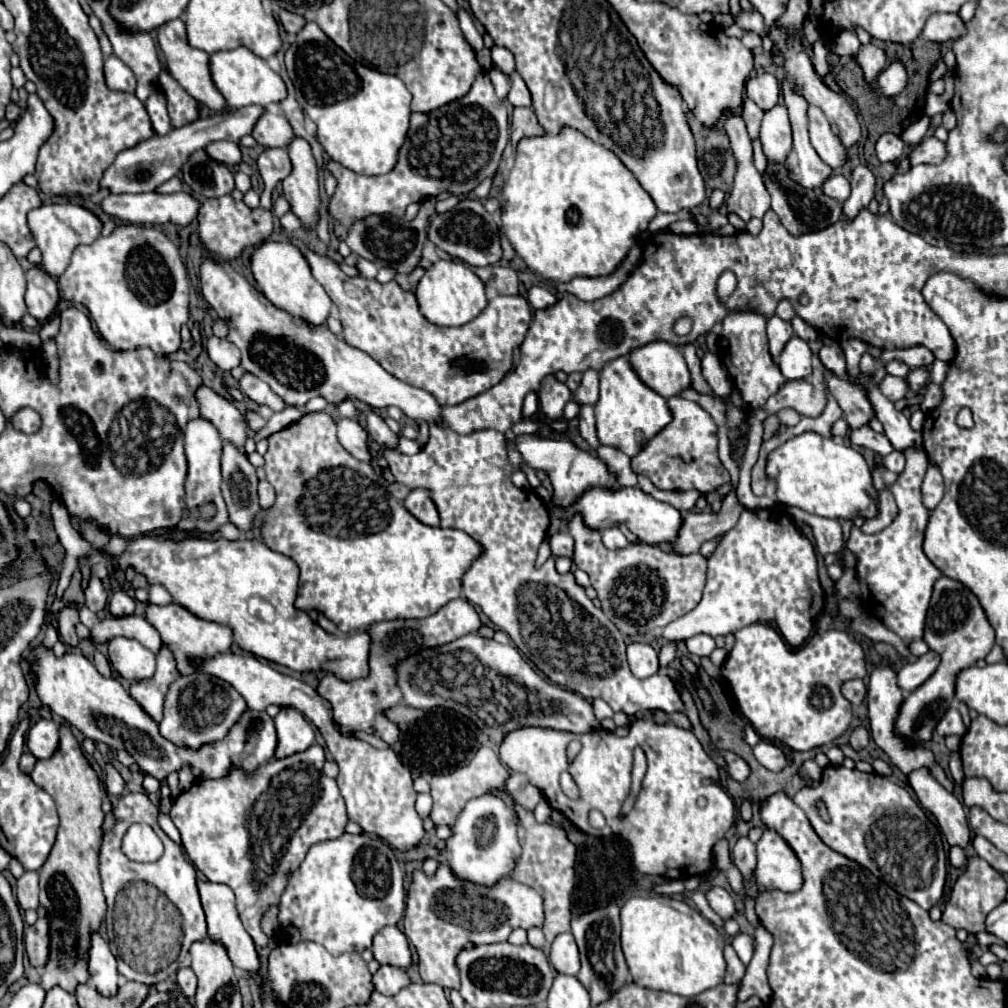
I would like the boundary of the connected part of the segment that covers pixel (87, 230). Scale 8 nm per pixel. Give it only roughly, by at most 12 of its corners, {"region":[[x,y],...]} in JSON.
{"region":[[71,203],[41,205],[29,229],[51,277],[65,273],[77,245],[101,221]]}

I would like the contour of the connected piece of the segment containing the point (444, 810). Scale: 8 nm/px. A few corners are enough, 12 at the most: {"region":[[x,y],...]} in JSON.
{"region":[[491,747],[431,779],[435,827],[453,827],[463,805],[505,789],[507,769]]}

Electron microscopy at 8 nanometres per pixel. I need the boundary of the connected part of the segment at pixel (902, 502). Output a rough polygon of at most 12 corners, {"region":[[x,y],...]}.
{"region":[[905,449],[893,523],[853,527],[859,597],[909,647],[941,571],[921,549],[929,467]]}

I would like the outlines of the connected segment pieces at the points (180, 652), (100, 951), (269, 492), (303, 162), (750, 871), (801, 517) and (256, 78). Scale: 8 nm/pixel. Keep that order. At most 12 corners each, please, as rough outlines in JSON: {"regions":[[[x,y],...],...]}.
{"regions":[[[147,603],[177,659],[195,673],[187,657],[211,657],[231,647],[229,627],[199,619],[177,603]],[[91,935],[89,983],[101,995],[117,993],[121,975],[109,943]],[[267,481],[259,483],[259,503],[271,509],[275,501],[273,487]],[[309,141],[289,143],[283,195],[303,221],[317,221],[317,163]],[[741,837],[731,851],[745,881],[755,875],[755,845]],[[799,507],[789,515],[811,527],[821,555],[843,547],[837,519],[817,517]],[[247,47],[211,53],[227,107],[287,97],[283,79]]]}

